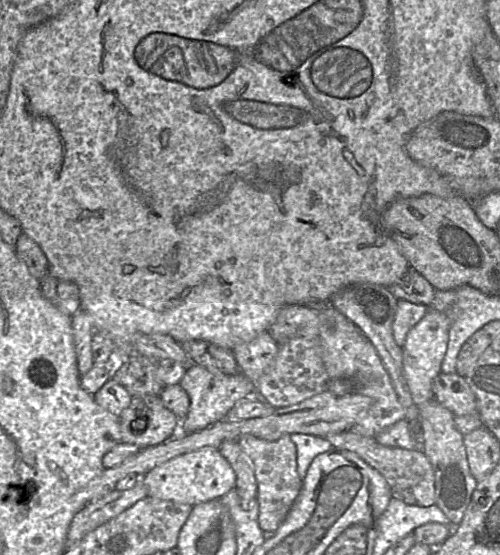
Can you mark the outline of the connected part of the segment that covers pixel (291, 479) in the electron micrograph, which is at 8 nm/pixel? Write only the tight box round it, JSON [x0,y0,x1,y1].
[238,434,303,532]

